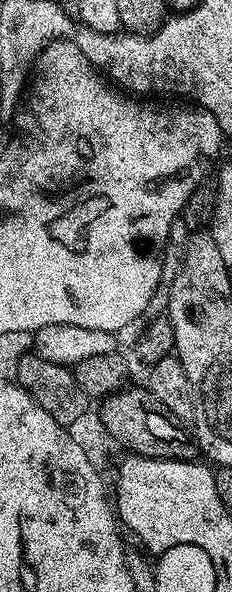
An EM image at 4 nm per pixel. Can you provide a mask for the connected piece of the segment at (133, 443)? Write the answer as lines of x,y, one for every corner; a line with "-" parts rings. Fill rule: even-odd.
127,385
121,391
114,391
101,400
102,403
102,427
118,443
123,443
127,452
143,455
145,459
188,459
197,460
200,448
191,432
178,418
172,414
160,400
155,397
145,386
133,387

